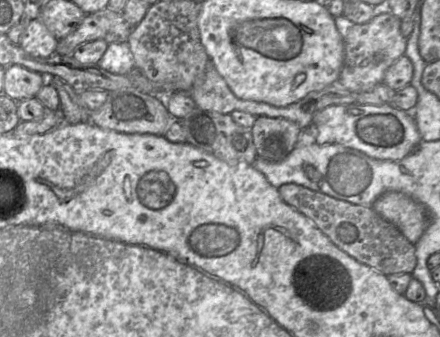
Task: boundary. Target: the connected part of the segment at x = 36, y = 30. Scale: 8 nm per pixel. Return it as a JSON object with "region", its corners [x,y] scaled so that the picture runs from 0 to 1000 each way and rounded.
{"region":[[[73,47],[48,104],[43,136],[75,172],[107,172],[125,157],[130,128],[132,119],[89,53]]]}

